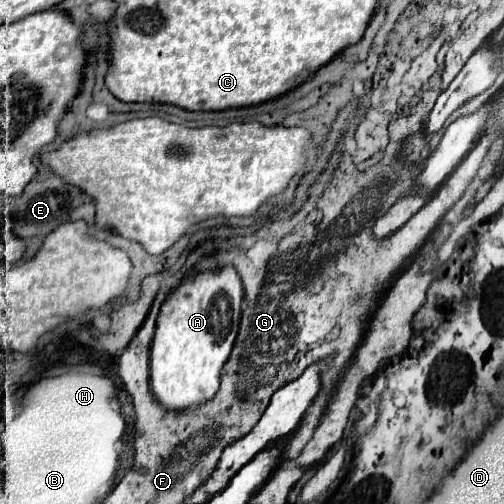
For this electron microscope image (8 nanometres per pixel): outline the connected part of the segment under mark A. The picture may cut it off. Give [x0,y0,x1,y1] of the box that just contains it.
[149,267,243,411]

